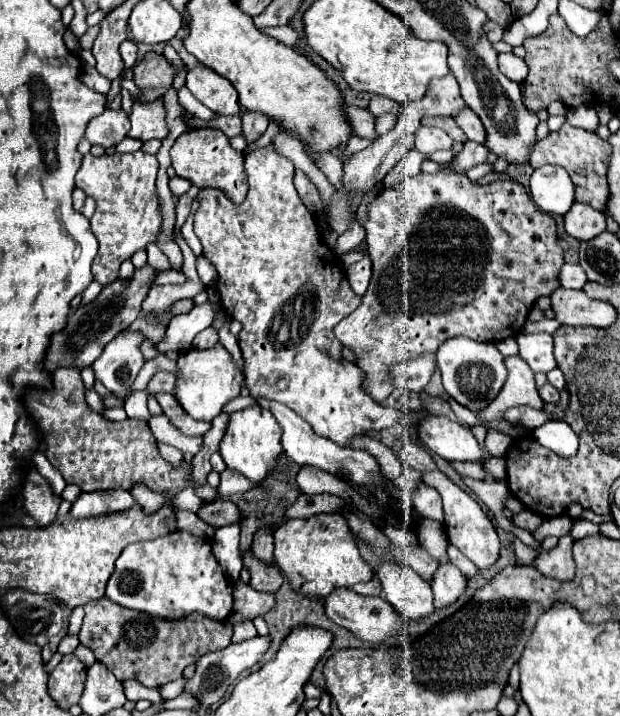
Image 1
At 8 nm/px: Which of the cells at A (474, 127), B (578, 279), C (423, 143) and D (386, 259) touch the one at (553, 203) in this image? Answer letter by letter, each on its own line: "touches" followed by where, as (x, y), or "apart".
A: apart
B: apart
C: apart
D: touches (538, 207)

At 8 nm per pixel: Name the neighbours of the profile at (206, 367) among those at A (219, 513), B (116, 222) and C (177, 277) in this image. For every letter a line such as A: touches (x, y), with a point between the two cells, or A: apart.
A: apart
B: apart
C: apart

